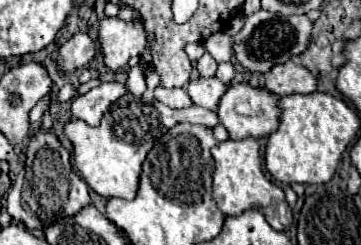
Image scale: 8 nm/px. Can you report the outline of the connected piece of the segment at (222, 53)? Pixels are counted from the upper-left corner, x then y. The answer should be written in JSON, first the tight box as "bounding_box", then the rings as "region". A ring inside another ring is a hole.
{"bounding_box":[205,31,233,63],"region":[[[217,31],[215,35],[211,35],[211,39],[207,39],[205,43],[207,53],[217,61],[217,63],[227,63],[233,57],[233,39],[227,31]]]}

